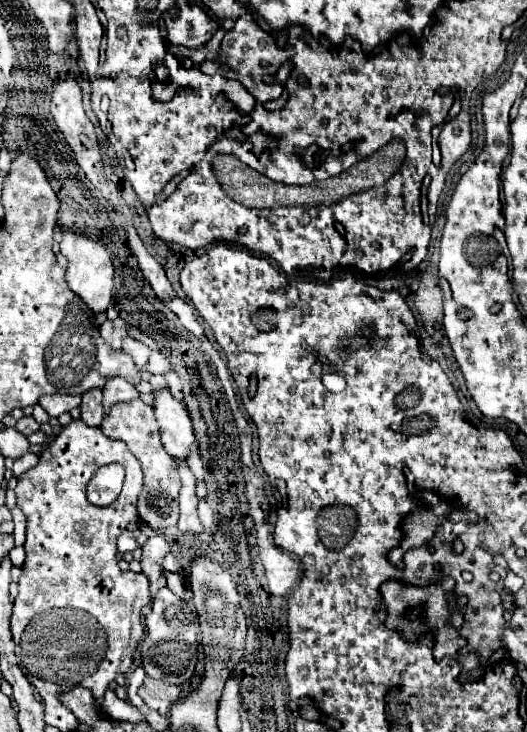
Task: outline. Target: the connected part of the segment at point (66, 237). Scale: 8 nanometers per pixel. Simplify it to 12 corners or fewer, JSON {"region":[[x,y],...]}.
{"region":[[63,231],[67,285],[93,313],[111,303],[111,255]]}

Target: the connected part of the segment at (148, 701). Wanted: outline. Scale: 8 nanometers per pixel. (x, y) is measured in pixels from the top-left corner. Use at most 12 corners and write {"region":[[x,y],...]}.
{"region":[[145,679],[139,697],[167,715],[179,701],[181,687]]}

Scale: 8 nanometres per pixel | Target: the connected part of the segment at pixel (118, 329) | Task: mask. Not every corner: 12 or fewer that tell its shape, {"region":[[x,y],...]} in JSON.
{"region":[[107,319],[99,333],[111,349],[121,349],[125,321]]}

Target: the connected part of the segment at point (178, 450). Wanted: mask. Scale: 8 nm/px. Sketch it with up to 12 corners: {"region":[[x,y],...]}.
{"region":[[165,387],[155,395],[155,419],[171,457],[197,445],[191,417]]}

